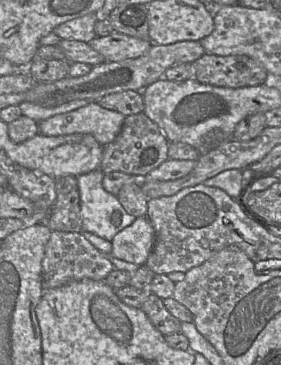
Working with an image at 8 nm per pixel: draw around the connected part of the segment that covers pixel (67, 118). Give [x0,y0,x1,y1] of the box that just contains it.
[38,102,124,147]

